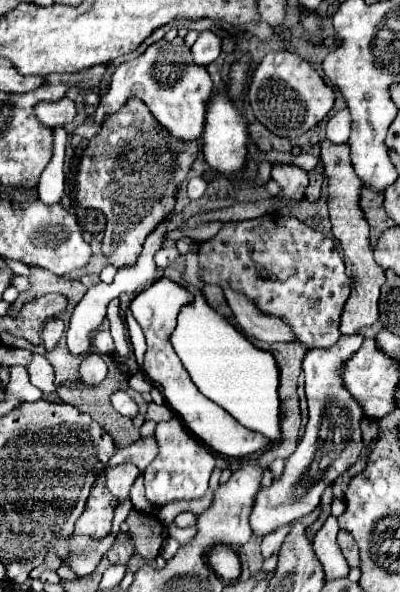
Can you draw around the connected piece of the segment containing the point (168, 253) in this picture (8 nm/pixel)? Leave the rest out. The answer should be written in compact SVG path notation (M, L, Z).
M164 247L164 249L160 249L160 251L156 253L156 265L158 265L158 267L168 267L168 265L174 263L176 257L178 257L176 247Z

